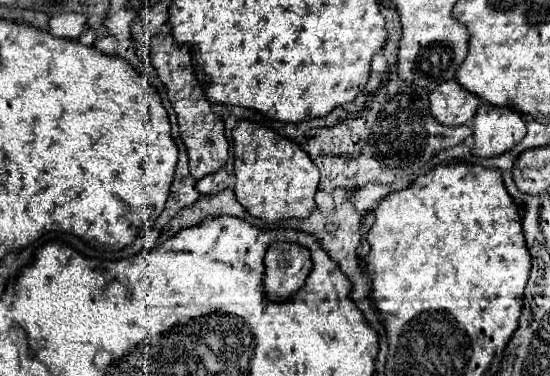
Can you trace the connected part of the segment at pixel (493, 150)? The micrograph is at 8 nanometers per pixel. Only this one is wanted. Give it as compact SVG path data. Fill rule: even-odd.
M482 102L474 118L474 148L476 156L496 156L508 152L526 136L526 116L512 106L492 106Z

